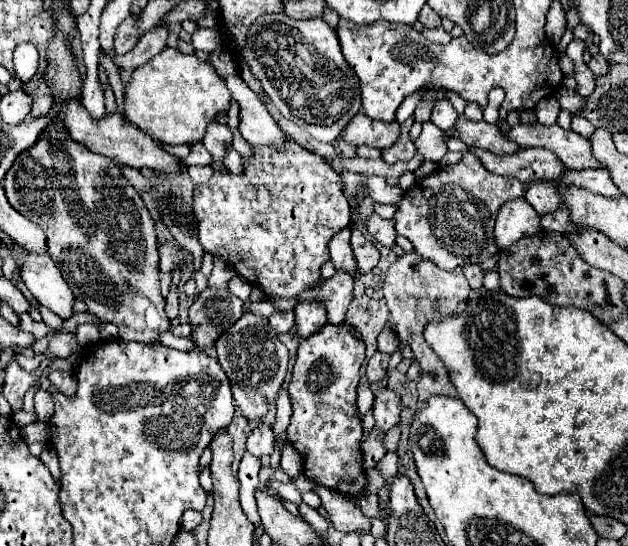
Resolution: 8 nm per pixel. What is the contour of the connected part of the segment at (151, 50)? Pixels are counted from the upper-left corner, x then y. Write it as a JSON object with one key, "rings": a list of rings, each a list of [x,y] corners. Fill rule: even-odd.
{"rings":[[[155,26],[141,36],[141,40],[131,52],[127,52],[125,56],[115,56],[113,60],[121,70],[139,68],[167,46],[167,38],[169,38],[169,26]]]}

